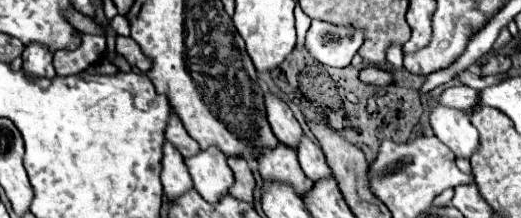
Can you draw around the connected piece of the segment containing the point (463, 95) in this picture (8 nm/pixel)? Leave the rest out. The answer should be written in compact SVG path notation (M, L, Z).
M466 85L450 87L442 93L440 103L446 107L454 107L454 109L470 113L470 107L474 107L474 103L478 103L478 91L474 91L472 87L466 87Z

